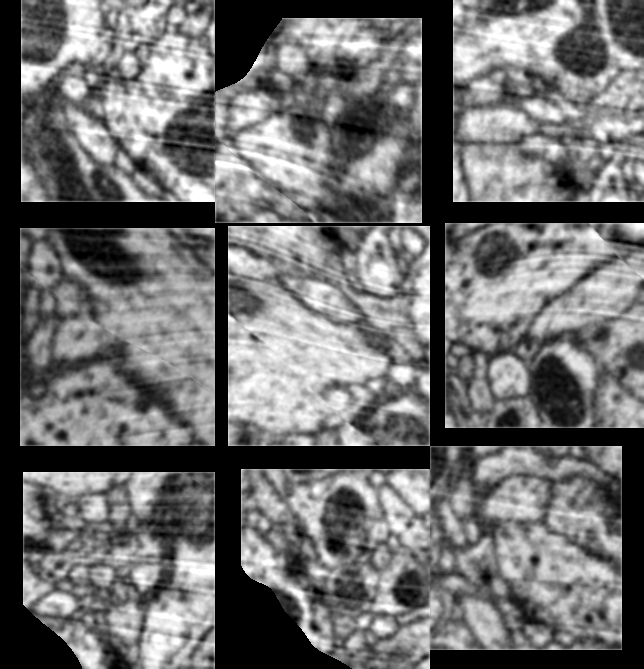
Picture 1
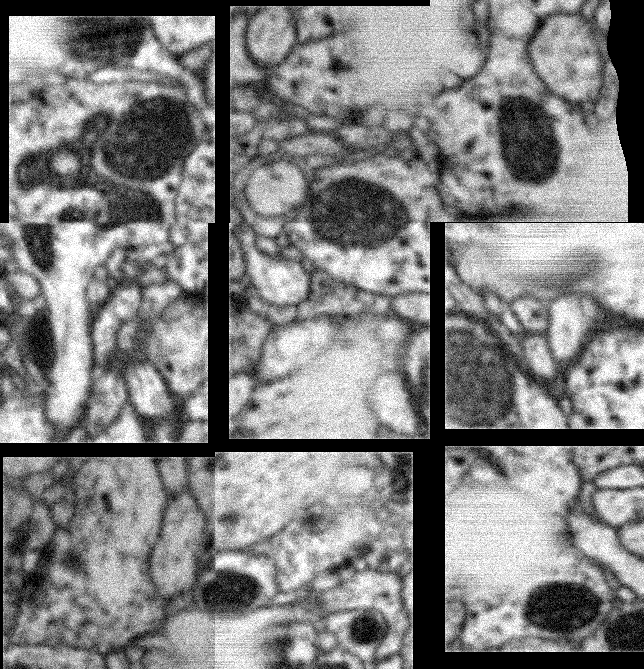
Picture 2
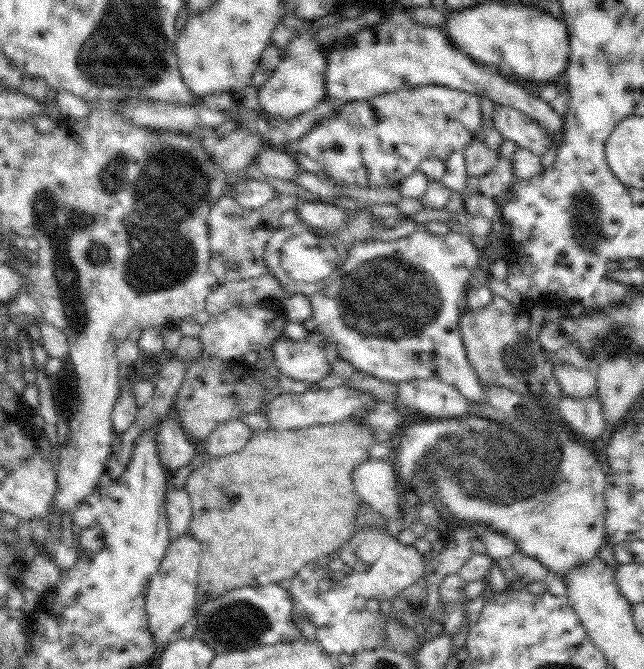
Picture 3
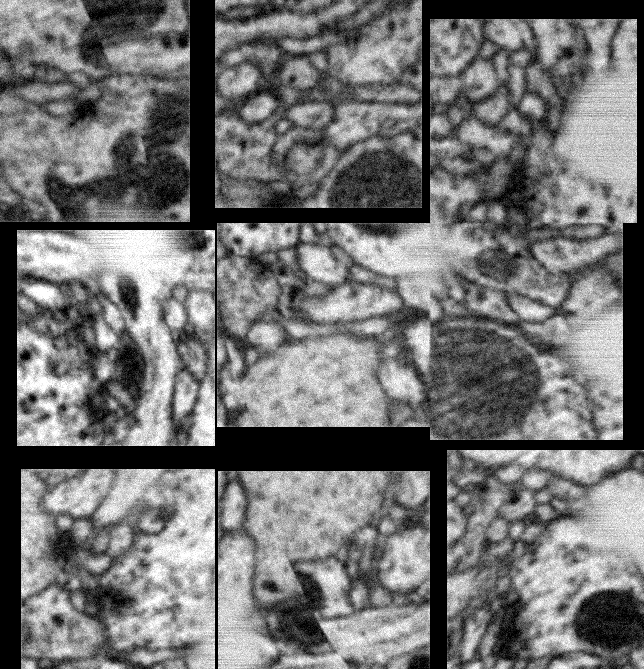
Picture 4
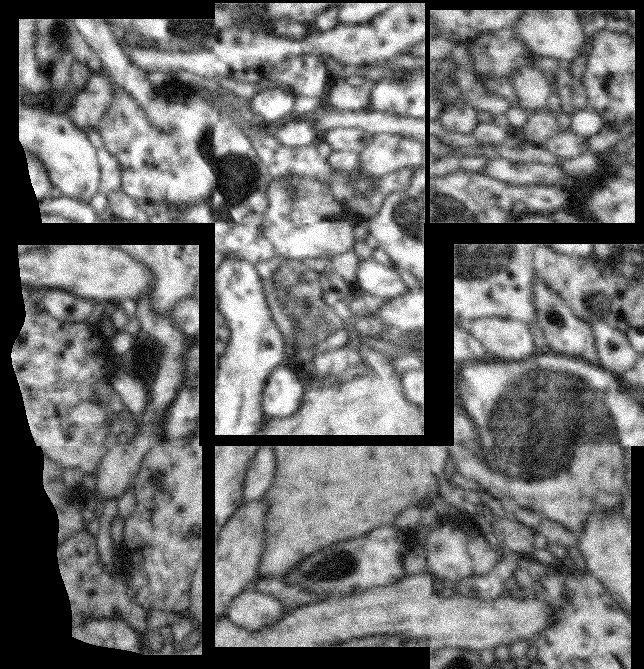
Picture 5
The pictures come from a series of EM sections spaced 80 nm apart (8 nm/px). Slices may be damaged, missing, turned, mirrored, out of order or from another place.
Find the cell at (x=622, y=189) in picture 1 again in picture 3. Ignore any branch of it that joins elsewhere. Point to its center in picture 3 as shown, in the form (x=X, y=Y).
(x=300, y=360)

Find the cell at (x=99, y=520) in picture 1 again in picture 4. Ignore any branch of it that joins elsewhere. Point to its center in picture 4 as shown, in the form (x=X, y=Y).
(x=413, y=489)

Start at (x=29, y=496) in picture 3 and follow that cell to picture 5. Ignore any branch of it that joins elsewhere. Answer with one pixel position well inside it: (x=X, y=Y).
(x=81, y=446)

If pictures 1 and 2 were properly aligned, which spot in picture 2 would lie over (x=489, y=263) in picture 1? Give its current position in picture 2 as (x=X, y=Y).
(x=74, y=568)

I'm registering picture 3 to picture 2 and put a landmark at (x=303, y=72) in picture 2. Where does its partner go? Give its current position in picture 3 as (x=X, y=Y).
(x=328, y=131)

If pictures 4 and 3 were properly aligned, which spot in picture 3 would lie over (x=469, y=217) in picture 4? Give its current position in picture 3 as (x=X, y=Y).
(x=480, y=284)

